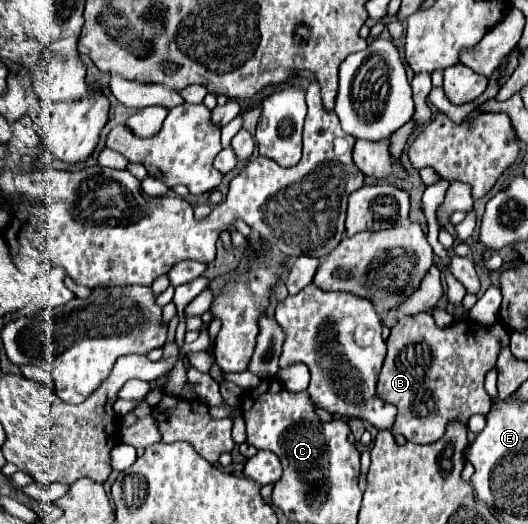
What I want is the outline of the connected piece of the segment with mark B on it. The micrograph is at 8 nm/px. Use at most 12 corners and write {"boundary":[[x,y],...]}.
{"boundary":[[400,316],[376,386],[414,444],[488,414],[500,322]]}

